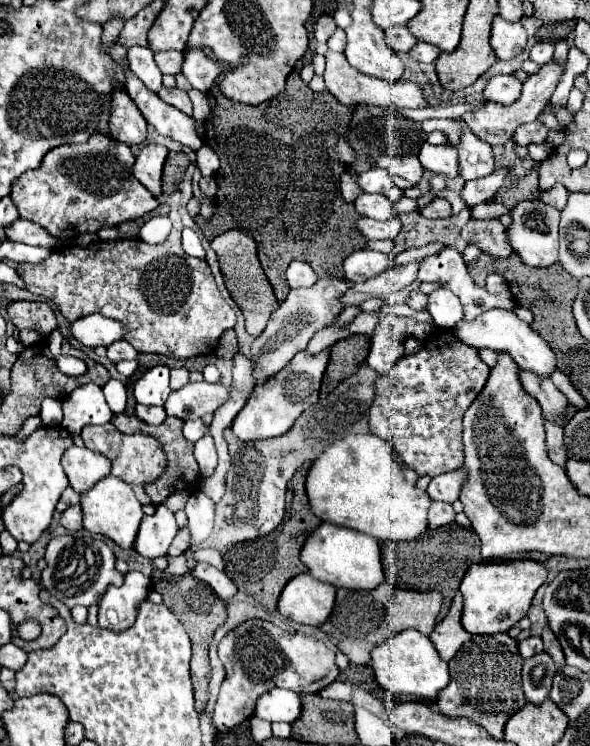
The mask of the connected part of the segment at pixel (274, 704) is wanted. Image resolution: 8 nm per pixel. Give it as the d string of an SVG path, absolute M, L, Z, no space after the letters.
M271 688L259 696L255 704L253 716L267 722L295 722L301 714L301 698L299 694L285 688Z

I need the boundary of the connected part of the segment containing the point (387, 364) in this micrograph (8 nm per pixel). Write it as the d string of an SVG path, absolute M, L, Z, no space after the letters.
M379 316L379 324L375 334L371 336L371 352L367 356L367 366L377 374L391 374L395 362L405 354L403 342L409 336L425 338L435 328L433 322L417 322L413 318L395 318L395 316Z

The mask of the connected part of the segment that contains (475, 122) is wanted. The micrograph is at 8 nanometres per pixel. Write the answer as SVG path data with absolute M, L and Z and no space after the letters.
M553 60L547 62L545 66L541 66L541 70L539 70L537 74L533 74L533 76L529 76L529 78L525 80L525 84L523 84L523 94L521 94L521 98L519 98L517 102L513 102L513 104L509 104L509 106L497 104L497 102L483 102L481 108L471 110L471 112L465 112L465 114L463 114L463 120L465 120L467 126L473 130L473 134L475 134L477 138L485 140L487 144L491 144L491 146L495 146L495 144L505 144L505 142L513 136L513 132L515 132L515 128L517 128L519 124L525 124L525 122L535 120L535 118L539 116L539 112L545 110L545 106L549 104L551 94L555 92L555 86L559 84L559 78L563 76L563 68L565 68L565 64L561 64L561 62L553 62Z

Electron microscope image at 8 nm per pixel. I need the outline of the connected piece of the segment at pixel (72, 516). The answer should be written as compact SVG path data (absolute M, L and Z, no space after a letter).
M71 506L61 514L61 526L67 530L81 530L83 528L83 516L81 506Z

